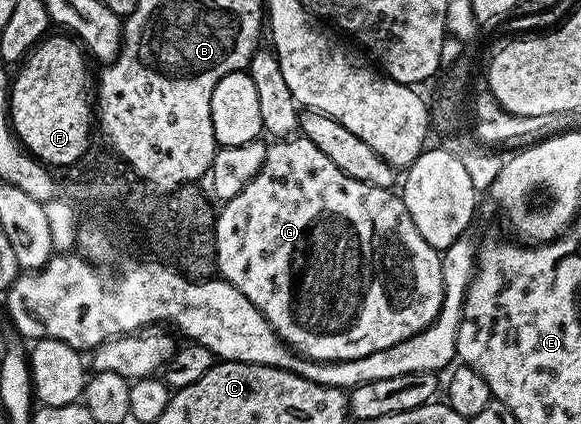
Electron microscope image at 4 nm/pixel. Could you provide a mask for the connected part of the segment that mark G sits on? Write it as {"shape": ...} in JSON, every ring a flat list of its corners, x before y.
{"shape":[[290,136,268,143,263,168,241,189,234,198,228,199,225,206,216,211,217,215,217,269,216,273,224,278,251,304,263,312,263,316,271,324,273,331,279,335,286,346,298,355,315,362,343,362,359,360,363,356,371,356,383,348,391,348,391,344,399,344,399,340,407,340,420,330,426,330,441,310,443,300,443,276,441,275,441,254,419,236,419,228,411,220,400,193,392,189,384,190,371,184,363,184,363,180,355,180,344,174,311,140,304,136]]}

